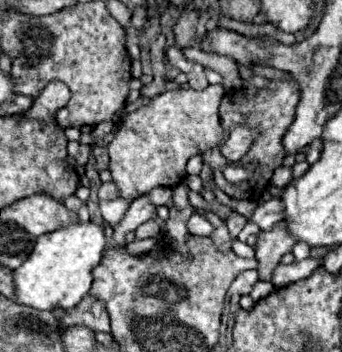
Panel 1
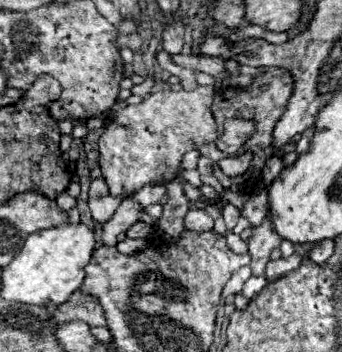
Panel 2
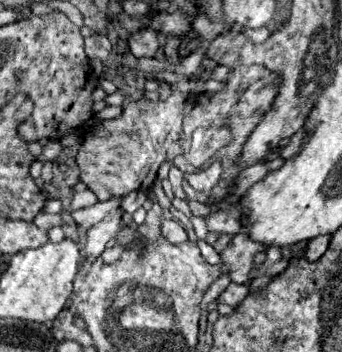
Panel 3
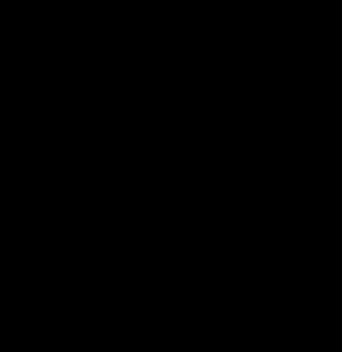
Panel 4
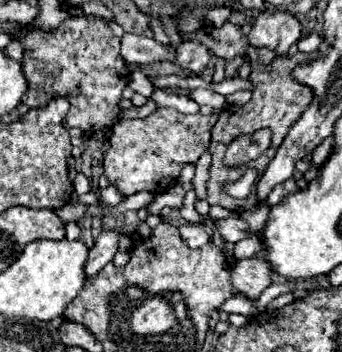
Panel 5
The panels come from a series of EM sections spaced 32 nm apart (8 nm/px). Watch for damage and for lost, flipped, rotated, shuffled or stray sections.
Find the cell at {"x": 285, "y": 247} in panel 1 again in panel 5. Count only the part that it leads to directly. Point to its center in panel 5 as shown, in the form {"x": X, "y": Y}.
{"x": 250, "y": 277}

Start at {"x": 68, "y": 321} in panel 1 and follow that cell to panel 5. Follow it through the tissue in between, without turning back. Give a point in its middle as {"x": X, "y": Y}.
{"x": 73, "y": 334}

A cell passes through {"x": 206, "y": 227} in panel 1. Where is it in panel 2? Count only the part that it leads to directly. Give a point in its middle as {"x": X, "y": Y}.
{"x": 197, "y": 219}

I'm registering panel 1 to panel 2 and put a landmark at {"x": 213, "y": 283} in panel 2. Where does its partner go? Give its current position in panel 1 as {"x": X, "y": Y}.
{"x": 218, "y": 283}

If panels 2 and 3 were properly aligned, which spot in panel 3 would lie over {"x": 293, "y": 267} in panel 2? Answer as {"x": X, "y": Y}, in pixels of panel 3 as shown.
{"x": 281, "y": 270}

